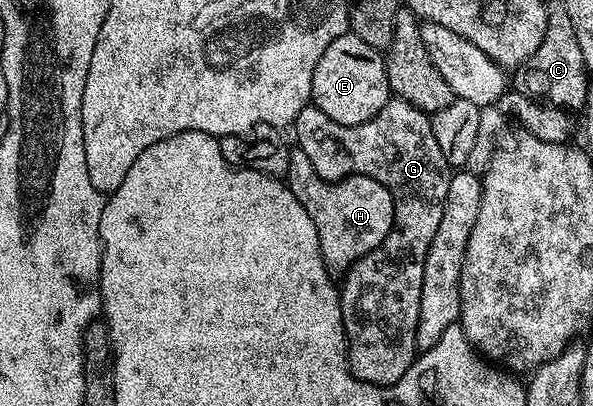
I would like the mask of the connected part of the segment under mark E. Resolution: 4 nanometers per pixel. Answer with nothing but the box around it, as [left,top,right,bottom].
[311,34,389,126]

